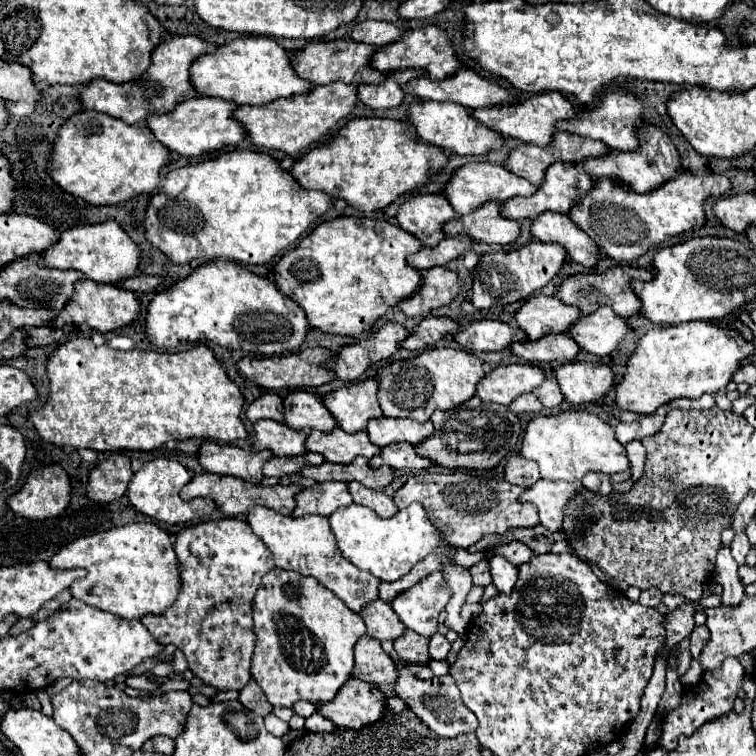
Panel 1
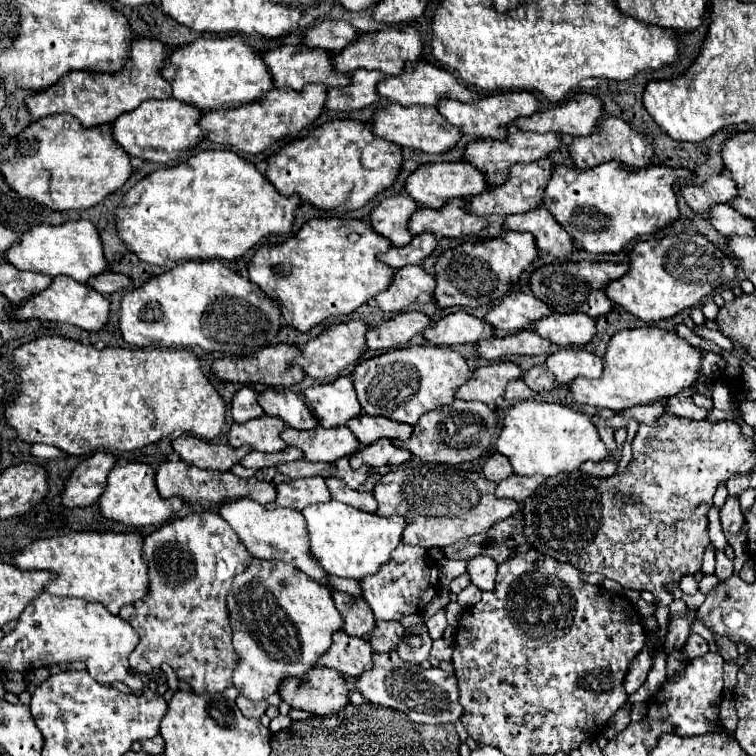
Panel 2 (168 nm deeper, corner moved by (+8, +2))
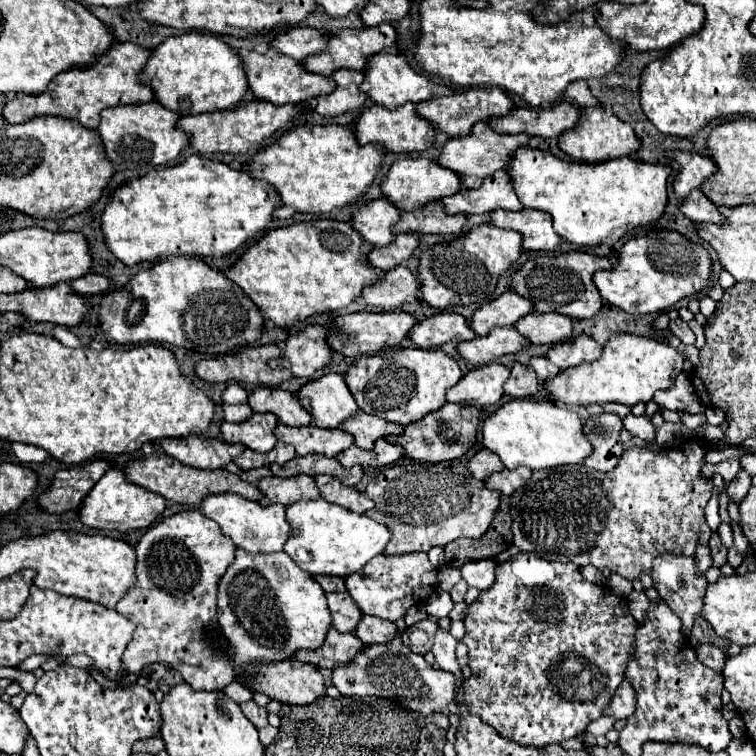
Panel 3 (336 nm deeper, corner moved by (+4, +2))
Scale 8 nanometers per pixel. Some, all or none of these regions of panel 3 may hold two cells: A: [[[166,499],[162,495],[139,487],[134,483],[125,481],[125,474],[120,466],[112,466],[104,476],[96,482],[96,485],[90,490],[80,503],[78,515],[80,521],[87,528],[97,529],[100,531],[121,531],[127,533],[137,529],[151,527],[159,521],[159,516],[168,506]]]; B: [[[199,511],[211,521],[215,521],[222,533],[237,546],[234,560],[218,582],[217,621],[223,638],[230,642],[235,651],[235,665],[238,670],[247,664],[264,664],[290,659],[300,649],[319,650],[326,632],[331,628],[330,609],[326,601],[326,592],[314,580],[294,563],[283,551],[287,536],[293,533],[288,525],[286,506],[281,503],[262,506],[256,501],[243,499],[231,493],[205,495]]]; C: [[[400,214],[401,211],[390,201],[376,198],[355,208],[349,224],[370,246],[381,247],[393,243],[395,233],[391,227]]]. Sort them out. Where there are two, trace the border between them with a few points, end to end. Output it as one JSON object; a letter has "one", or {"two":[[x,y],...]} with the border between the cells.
{"A":"one","B":{"two":[[237,547],[239,546],[250,552],[282,551]]},"C":"one"}

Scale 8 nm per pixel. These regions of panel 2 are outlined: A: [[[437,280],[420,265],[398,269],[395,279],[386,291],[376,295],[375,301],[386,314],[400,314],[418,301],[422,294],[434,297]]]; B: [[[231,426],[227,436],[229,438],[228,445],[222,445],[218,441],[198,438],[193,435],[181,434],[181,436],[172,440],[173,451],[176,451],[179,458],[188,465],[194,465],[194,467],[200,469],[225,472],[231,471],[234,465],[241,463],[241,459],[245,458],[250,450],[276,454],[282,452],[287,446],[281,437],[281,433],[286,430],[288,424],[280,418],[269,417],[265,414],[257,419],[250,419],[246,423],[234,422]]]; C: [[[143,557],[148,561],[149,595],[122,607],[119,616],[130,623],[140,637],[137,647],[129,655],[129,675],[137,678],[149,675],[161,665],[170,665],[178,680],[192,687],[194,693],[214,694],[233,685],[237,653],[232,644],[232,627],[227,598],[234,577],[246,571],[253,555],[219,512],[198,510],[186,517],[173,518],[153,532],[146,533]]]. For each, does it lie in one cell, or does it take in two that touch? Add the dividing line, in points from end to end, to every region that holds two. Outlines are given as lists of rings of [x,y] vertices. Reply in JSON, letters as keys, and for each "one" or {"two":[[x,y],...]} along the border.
{"A":"one","B":{"two":[[228,444],[236,447],[247,444],[252,449]]},"C":"one"}

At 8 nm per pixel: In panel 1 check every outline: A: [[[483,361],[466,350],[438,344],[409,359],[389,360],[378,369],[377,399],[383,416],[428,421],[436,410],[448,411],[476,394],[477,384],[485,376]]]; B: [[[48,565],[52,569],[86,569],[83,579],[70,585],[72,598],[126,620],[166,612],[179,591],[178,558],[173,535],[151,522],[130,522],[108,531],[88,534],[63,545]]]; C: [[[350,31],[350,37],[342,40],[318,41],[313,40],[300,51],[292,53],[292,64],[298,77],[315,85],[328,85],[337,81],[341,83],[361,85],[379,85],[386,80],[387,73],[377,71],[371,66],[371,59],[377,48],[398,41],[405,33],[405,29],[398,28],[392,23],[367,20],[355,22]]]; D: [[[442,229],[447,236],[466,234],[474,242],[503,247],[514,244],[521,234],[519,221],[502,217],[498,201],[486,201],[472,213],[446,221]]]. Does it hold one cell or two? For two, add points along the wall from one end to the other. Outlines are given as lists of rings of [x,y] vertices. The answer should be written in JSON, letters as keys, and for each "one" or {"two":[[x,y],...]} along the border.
{"A":"one","B":"one","C":{"two":[[348,38],[372,44],[376,48]]},"D":"one"}

